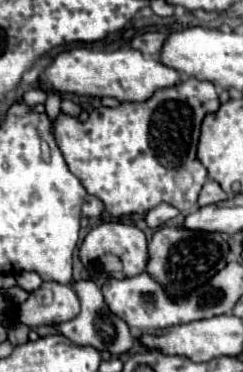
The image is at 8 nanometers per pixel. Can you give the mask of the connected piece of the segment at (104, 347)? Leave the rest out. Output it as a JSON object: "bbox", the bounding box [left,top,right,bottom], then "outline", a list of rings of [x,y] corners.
{"bbox":[60,280,134,356],"outline":[[[80,280],[80,282],[76,282],[74,290],[76,290],[76,294],[80,298],[82,310],[80,310],[80,314],[74,320],[60,324],[60,332],[68,340],[78,344],[78,346],[92,346],[98,352],[108,352],[110,356],[120,356],[120,354],[130,352],[130,348],[134,344],[130,328],[128,328],[128,324],[124,320],[120,320],[118,316],[114,316],[108,310],[108,306],[104,304],[104,298],[102,298],[102,292],[98,290],[98,286],[94,282],[90,282],[90,280]]]}

